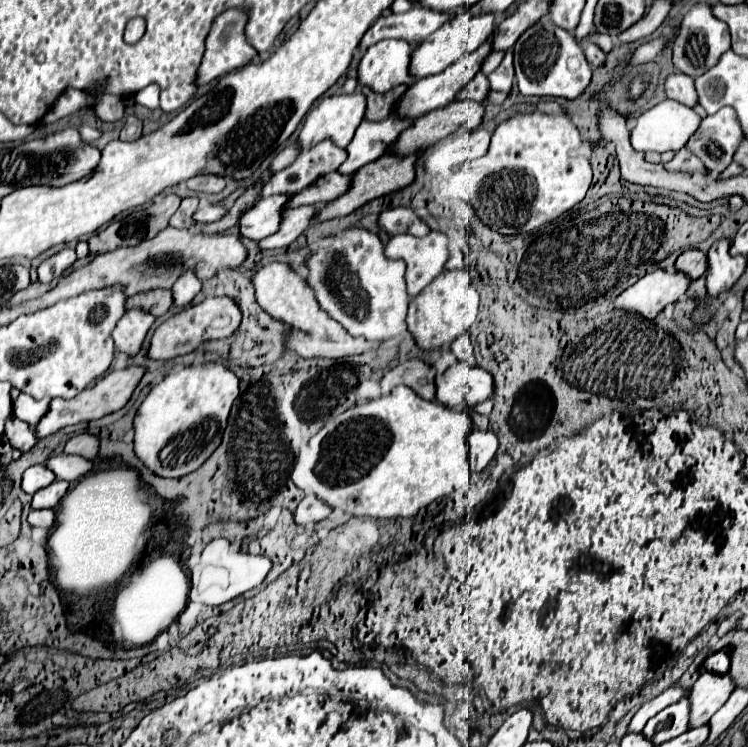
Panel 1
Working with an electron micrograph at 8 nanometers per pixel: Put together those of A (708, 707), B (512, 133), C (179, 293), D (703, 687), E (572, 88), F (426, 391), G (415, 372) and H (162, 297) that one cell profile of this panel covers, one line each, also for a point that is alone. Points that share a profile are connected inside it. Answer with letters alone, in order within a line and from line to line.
A D
B
C
E
F G
H

